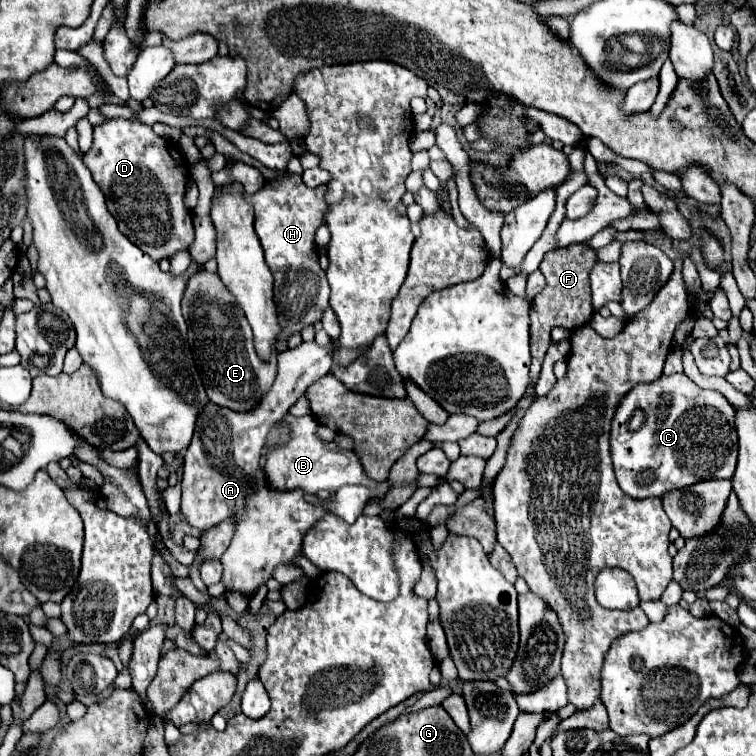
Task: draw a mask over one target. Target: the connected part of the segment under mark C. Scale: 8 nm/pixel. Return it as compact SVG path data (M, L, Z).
M685 374L661 376L653 384L639 384L635 390L631 390L631 394L623 398L611 422L611 460L621 490L631 498L661 498L667 490L683 488L701 480L733 478L737 466L735 408L723 394L699 388Z

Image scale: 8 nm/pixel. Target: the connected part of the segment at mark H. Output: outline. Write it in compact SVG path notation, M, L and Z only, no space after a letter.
M285 172L279 178L267 180L265 186L253 196L247 196L255 210L255 232L261 240L265 262L275 276L275 304L281 322L279 352L287 350L287 338L293 332L321 320L325 308L329 306L329 284L319 266L313 240L317 228L325 222L325 192L327 186L307 188L301 176Z

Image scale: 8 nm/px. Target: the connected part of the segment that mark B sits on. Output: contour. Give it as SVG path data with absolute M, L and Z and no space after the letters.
M287 414L281 422L287 422L287 426L291 426L291 438L287 440L287 446L277 446L275 450L271 450L271 456L267 456L265 470L267 482L271 482L271 486L275 486L277 490L301 488L307 494L317 494L319 490L337 492L345 484L363 484L375 488L377 482L369 480L363 474L363 468L351 450L343 450L335 442L325 444L315 436L317 424L313 416L295 418Z

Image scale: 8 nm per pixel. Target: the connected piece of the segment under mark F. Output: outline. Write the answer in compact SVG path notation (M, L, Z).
M575 244L567 246L563 250L549 252L539 270L547 278L547 286L543 292L539 292L531 304L531 308L543 308L543 310L531 310L531 380L539 378L543 358L549 348L549 332L555 326L563 328L579 328L589 324L593 316L591 308L591 286L589 286L589 270L595 266L595 250L591 250L587 244Z

